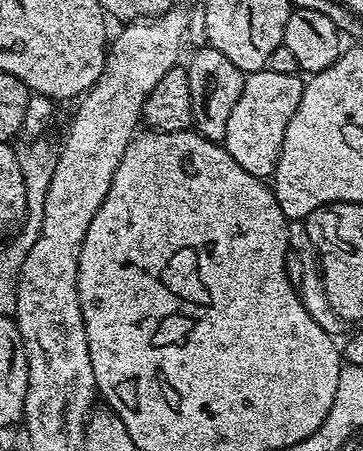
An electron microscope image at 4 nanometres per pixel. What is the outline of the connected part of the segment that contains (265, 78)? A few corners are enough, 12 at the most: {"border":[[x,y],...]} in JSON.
{"border":[[246,75],[222,140],[245,172],[274,175],[304,79]]}

